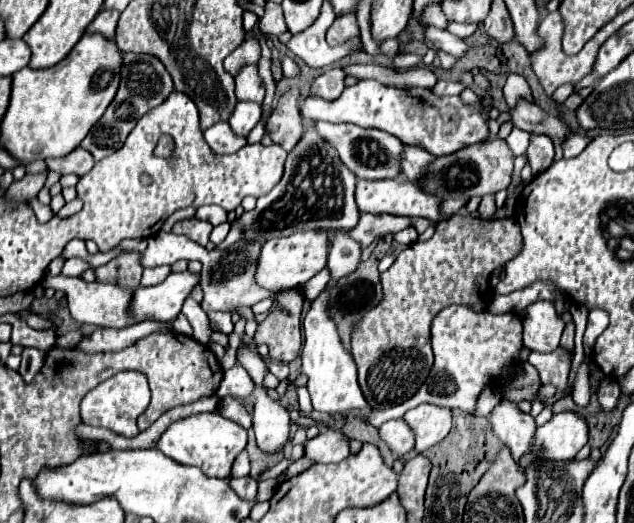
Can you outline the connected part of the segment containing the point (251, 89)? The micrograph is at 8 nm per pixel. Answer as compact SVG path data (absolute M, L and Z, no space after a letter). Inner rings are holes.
M247 64L243 70L235 76L235 94L239 100L251 100L261 104L265 96L265 86L259 76L257 64Z

